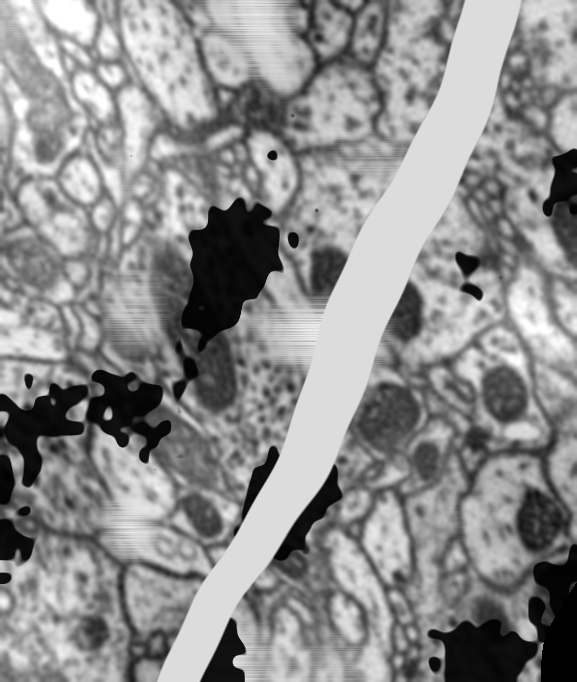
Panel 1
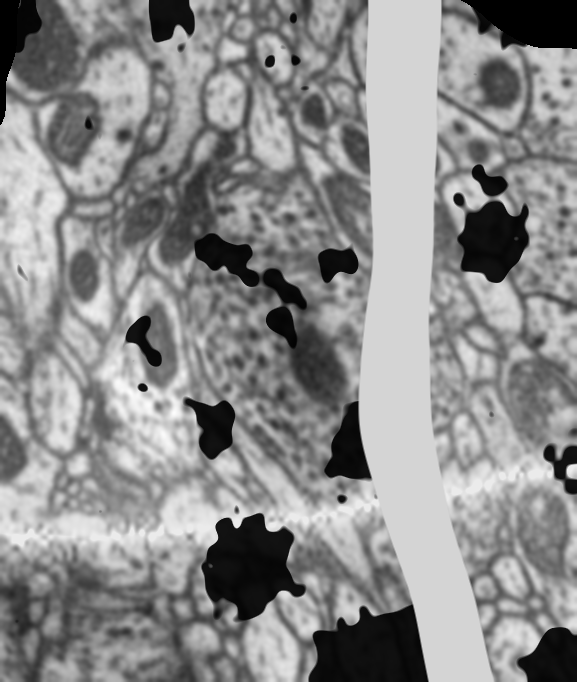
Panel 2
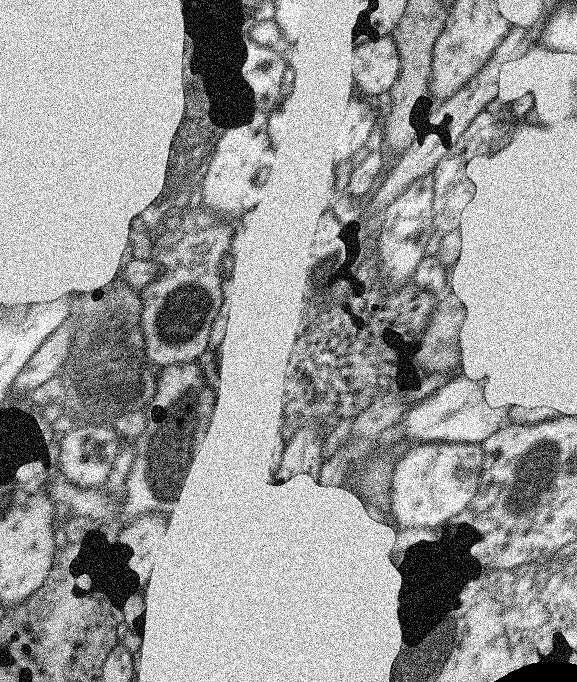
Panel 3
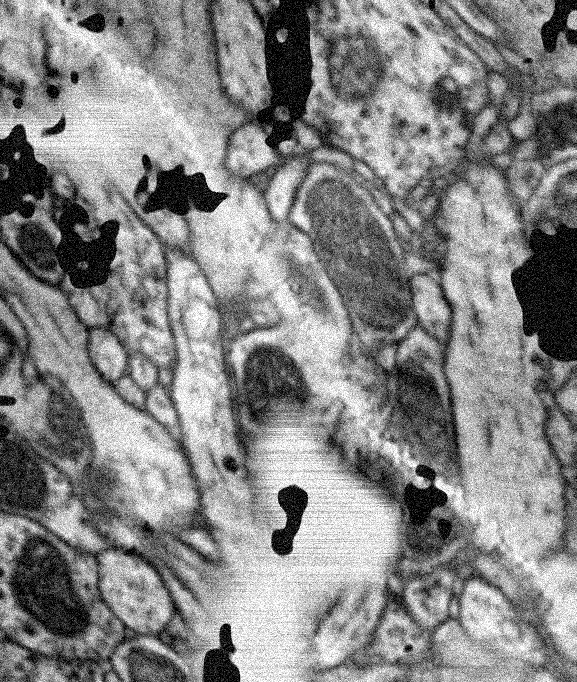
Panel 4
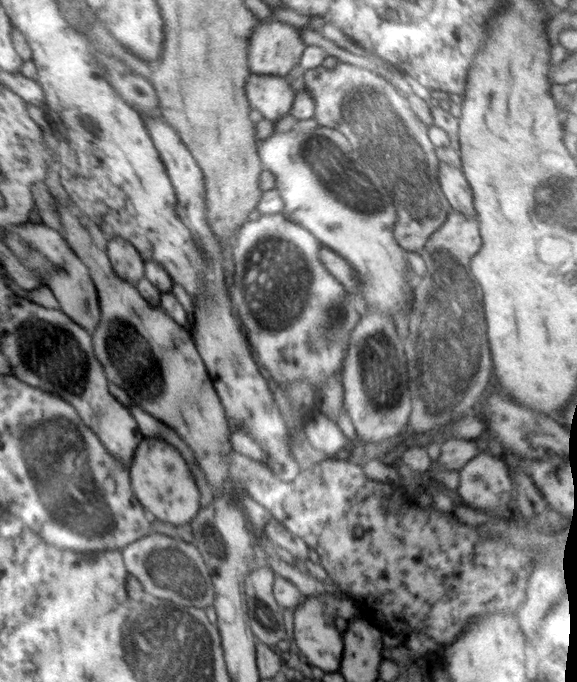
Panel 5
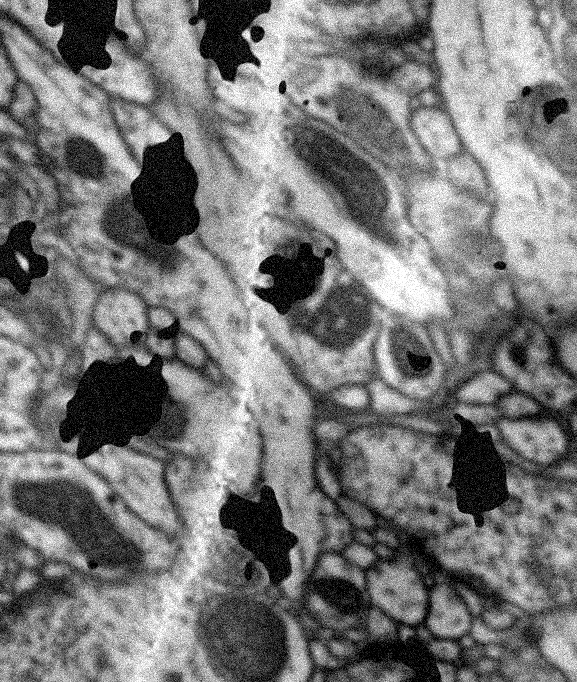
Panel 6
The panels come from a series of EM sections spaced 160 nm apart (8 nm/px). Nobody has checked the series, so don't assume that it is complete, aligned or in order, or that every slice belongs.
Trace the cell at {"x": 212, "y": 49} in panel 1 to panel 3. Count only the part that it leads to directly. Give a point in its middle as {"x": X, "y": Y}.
{"x": 376, "y": 65}

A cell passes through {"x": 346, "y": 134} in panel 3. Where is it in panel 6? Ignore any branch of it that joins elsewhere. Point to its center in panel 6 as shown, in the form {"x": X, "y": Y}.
{"x": 245, "y": 95}

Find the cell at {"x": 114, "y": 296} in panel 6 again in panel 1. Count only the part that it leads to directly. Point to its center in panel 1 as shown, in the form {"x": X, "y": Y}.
{"x": 80, "y": 178}

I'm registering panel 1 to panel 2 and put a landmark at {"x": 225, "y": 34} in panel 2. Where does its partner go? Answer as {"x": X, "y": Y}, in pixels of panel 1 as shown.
{"x": 411, "y": 639}

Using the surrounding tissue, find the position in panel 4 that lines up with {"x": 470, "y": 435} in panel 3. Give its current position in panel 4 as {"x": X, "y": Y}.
{"x": 111, "y": 550}

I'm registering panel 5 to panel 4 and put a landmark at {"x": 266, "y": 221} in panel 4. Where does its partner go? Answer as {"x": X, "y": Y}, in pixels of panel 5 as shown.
{"x": 299, "y": 123}

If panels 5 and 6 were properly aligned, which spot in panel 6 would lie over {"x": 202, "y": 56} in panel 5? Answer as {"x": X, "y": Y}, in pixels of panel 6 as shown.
{"x": 178, "y": 61}

